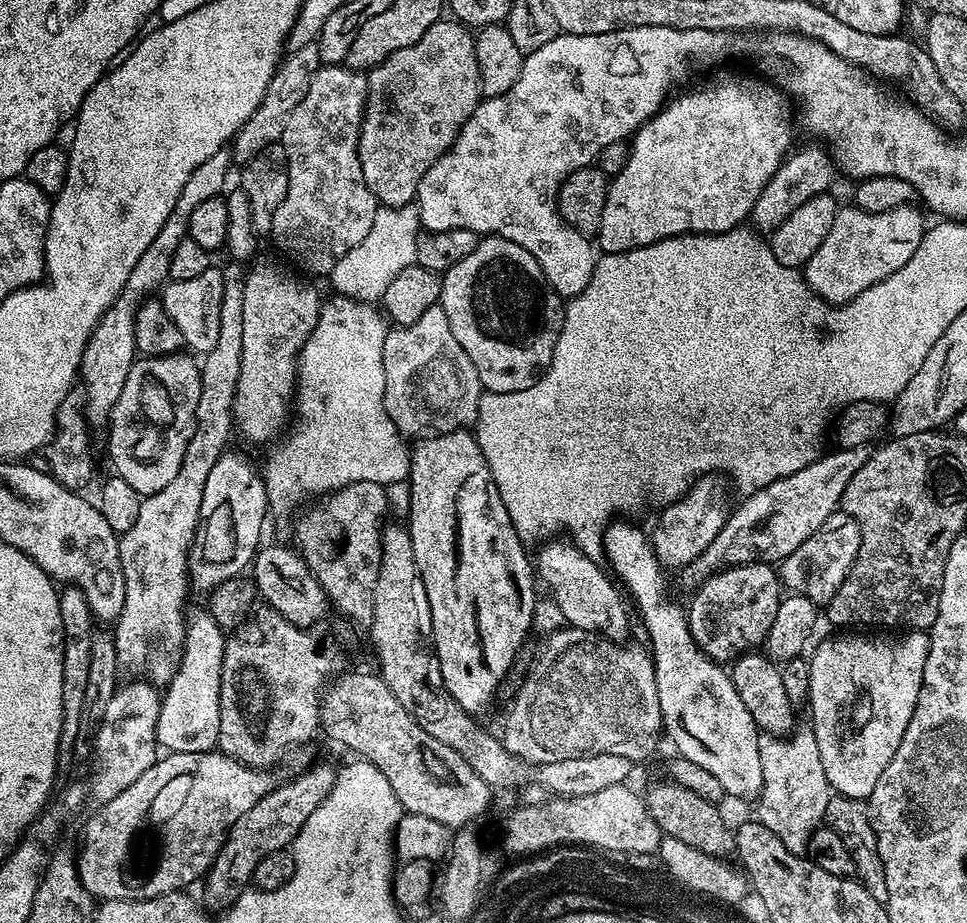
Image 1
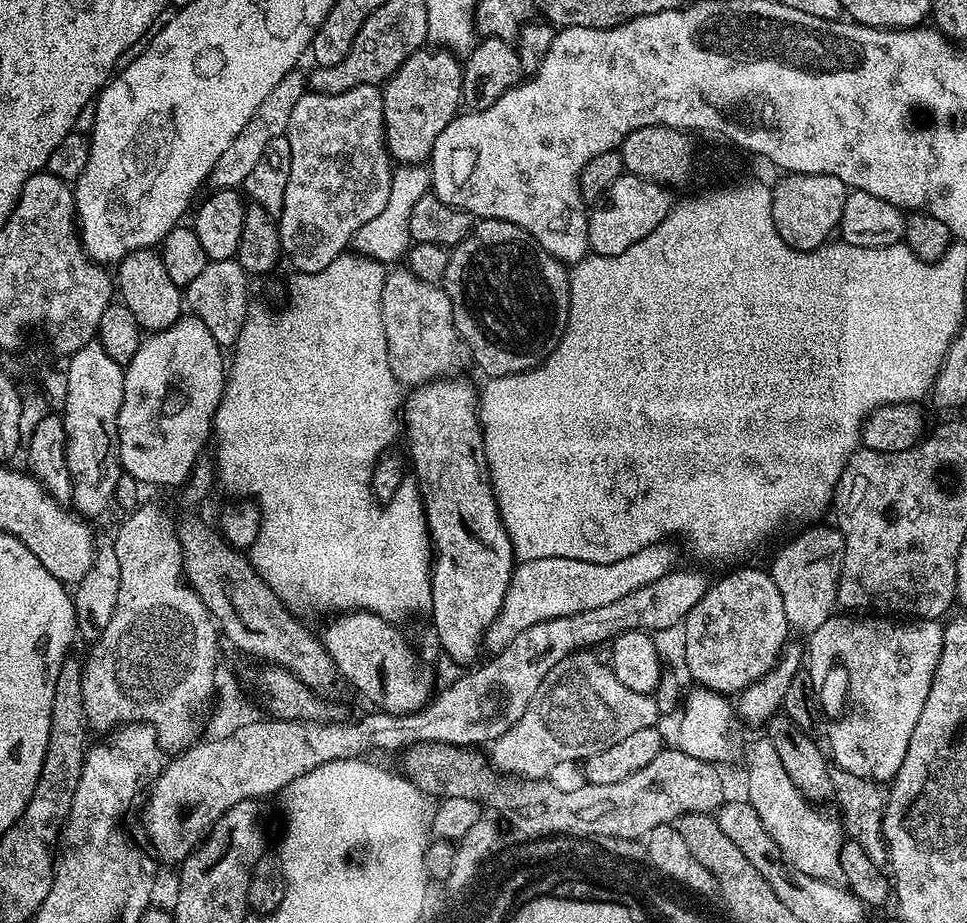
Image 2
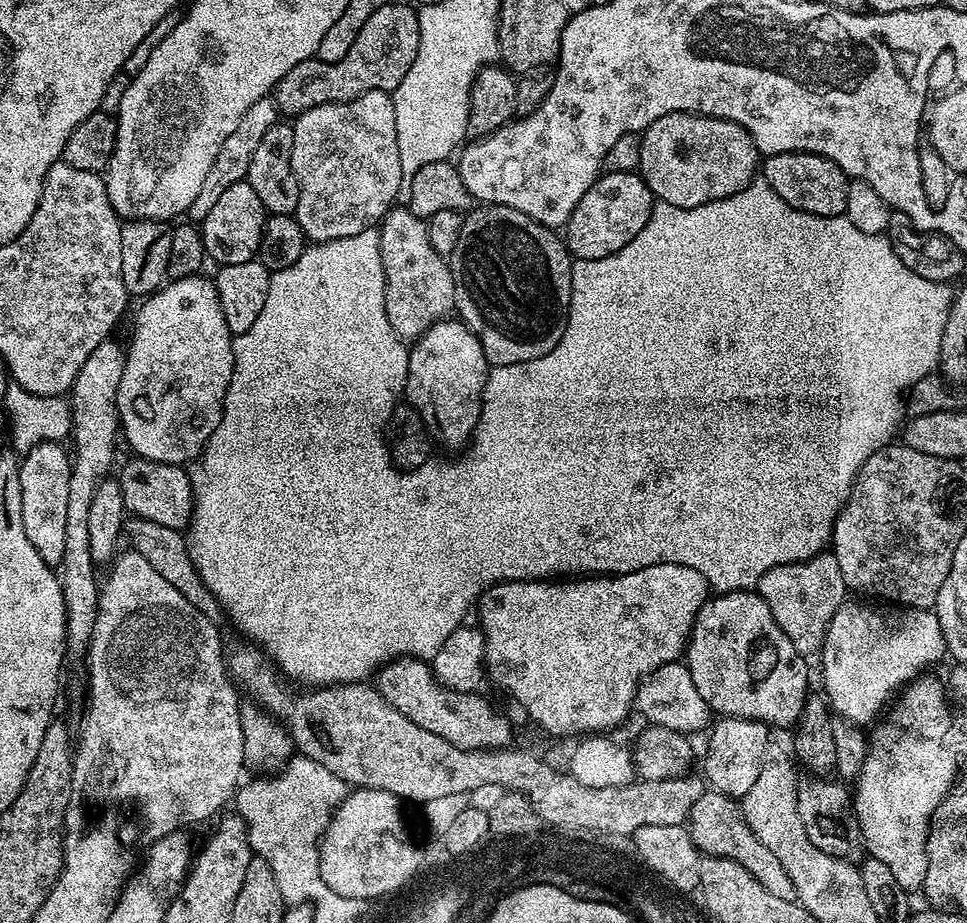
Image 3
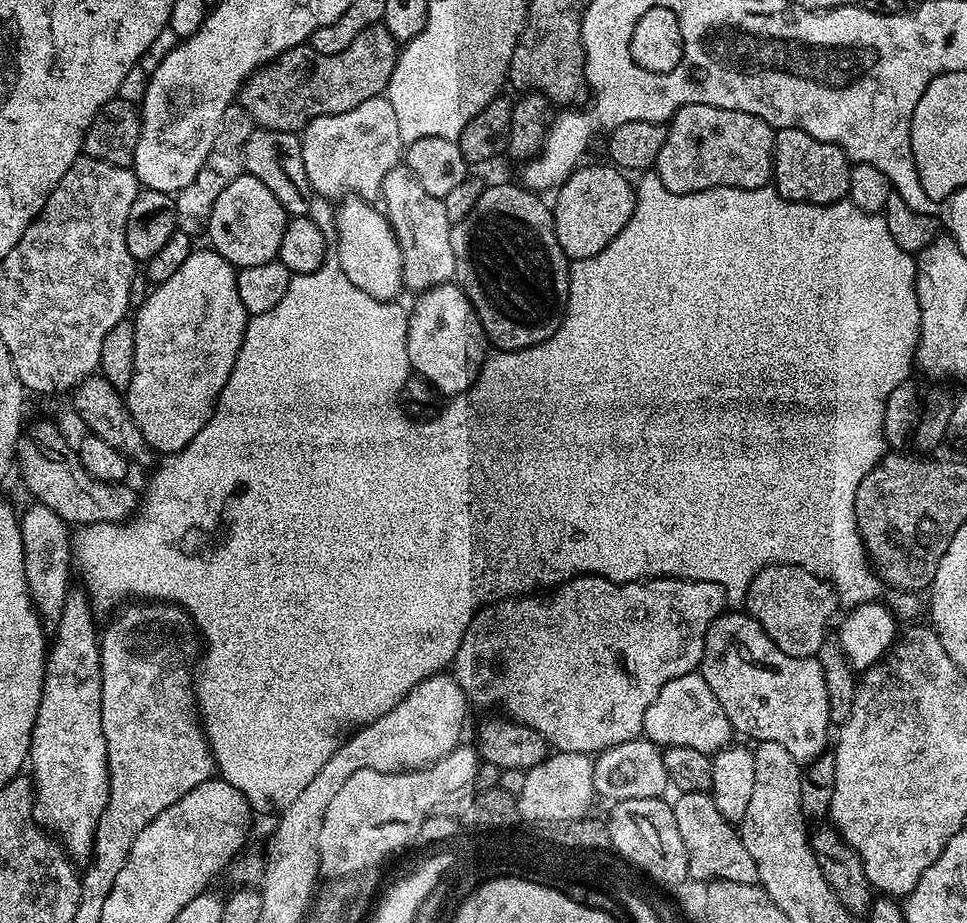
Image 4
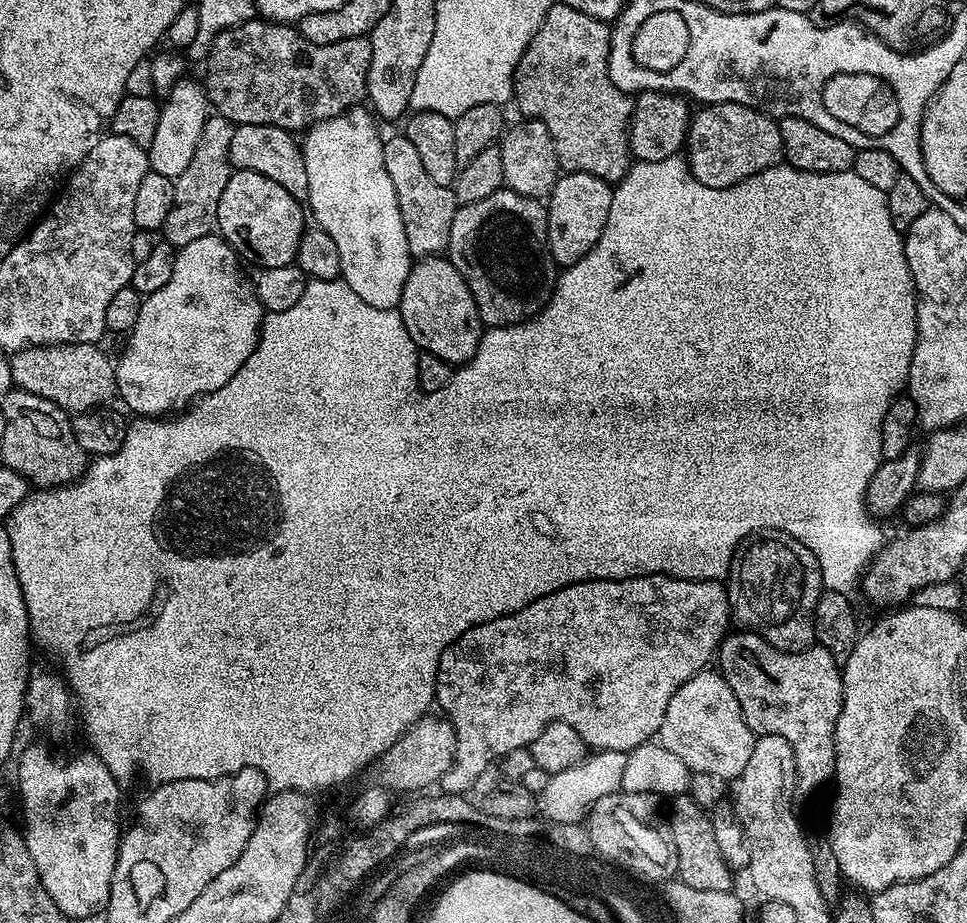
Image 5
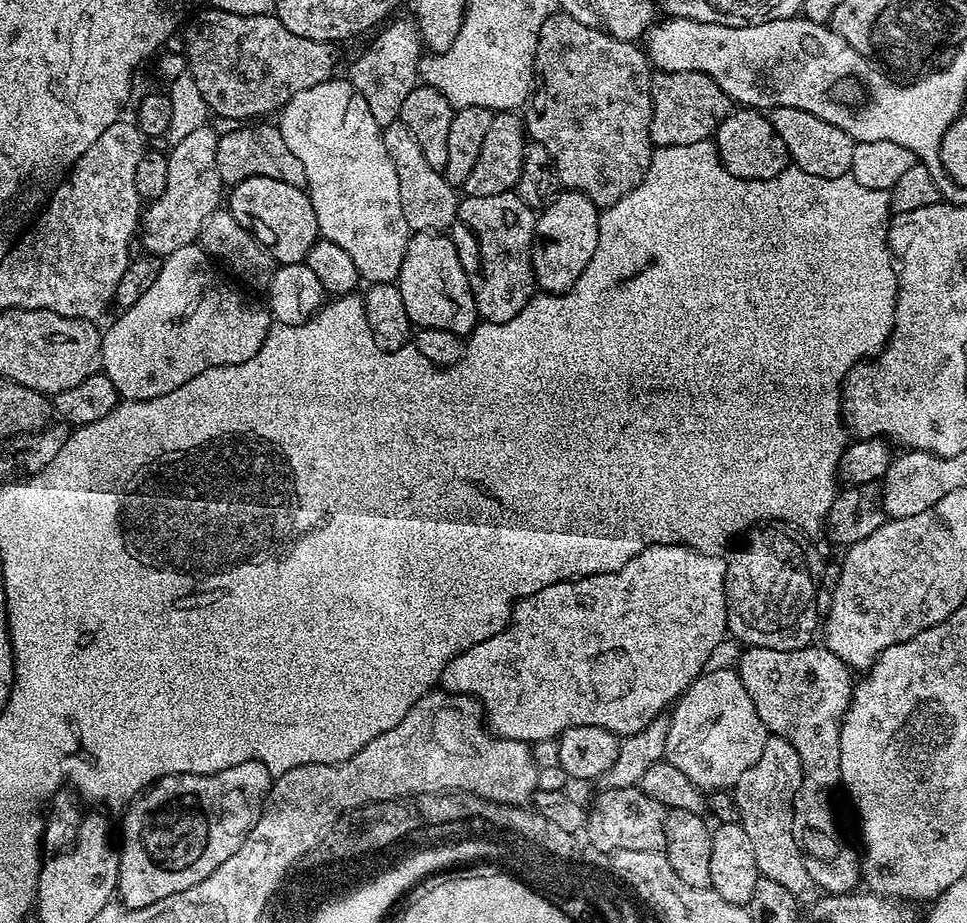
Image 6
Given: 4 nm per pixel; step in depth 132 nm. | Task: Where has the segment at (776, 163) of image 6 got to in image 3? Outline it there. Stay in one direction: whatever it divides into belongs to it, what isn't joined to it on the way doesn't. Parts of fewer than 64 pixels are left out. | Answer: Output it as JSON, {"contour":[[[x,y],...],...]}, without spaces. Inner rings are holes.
{"contour":[[[671,112],[655,119],[640,137],[640,178],[646,182],[655,199],[679,209],[693,209],[694,206],[702,206],[706,202],[730,197],[751,184],[758,172],[760,155],[756,143],[744,127],[726,119],[698,116],[688,112]]]}

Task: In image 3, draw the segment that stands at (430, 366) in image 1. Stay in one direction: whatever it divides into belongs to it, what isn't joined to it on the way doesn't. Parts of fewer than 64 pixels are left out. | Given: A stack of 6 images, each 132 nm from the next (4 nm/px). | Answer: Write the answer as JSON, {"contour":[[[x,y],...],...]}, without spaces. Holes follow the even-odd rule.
{"contour":[[[393,206],[386,215],[380,229],[380,253],[384,267],[384,285],[386,286],[386,318],[390,318],[390,326],[396,335],[405,342],[414,342],[430,326],[445,319],[453,311],[456,295],[454,294],[454,278],[449,261],[430,246],[430,234],[427,223],[412,213],[407,206]]]}

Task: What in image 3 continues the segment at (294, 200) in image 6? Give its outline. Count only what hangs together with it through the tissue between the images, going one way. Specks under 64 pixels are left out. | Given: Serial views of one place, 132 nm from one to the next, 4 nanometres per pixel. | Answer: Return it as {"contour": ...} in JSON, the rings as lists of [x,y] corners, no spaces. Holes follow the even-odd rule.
{"contour":[[[247,179],[239,180],[234,186],[229,186],[218,198],[218,203],[210,209],[210,214],[202,222],[200,236],[204,239],[204,251],[209,261],[217,260],[217,265],[237,264],[238,262],[250,262],[260,251],[262,242],[262,230],[266,213],[258,194],[254,194],[254,186],[248,184]]]}

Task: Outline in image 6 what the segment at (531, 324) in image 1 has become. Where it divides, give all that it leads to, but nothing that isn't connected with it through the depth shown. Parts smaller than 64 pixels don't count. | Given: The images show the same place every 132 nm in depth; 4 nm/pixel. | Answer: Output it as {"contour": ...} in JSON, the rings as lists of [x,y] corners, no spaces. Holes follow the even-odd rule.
{"contour":[[[515,191],[503,192],[502,194],[490,194],[489,196],[464,196],[456,206],[456,221],[452,223],[450,235],[454,246],[458,250],[458,258],[462,262],[462,266],[468,275],[470,282],[470,290],[474,294],[474,302],[476,303],[476,311],[481,321],[489,324],[497,324],[498,322],[510,322],[510,318],[514,318],[514,314],[518,314],[526,306],[526,302],[530,302],[530,298],[537,295],[536,275],[532,273],[532,246],[536,240],[536,217],[537,213],[530,206],[526,206],[526,202],[522,202],[522,198],[517,196]]]}

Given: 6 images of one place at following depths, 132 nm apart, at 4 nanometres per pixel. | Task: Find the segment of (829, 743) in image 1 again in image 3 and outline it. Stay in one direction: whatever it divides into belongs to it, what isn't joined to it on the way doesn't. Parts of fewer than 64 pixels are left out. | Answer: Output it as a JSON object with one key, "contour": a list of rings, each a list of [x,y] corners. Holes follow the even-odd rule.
{"contour":[[[845,602],[836,611],[826,630],[818,659],[824,671],[822,692],[831,711],[841,720],[865,726],[879,721],[897,693],[907,688],[917,676],[932,670],[940,659],[945,659],[946,649],[935,611],[881,606],[876,602],[860,603],[864,604]]]}

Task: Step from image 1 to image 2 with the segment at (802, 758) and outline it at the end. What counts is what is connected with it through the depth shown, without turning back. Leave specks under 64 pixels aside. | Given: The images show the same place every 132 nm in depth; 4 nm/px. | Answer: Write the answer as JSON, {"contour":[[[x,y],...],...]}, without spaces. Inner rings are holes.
{"contour":[[[760,738],[752,744],[748,752],[748,803],[758,810],[758,818],[762,818],[762,826],[778,842],[778,850],[782,850],[784,860],[790,862],[802,874],[810,874],[810,878],[836,882],[840,875],[840,846],[842,843],[842,824],[835,815],[823,816],[817,805],[808,800],[790,782],[790,774],[778,758],[778,750],[767,738]]]}

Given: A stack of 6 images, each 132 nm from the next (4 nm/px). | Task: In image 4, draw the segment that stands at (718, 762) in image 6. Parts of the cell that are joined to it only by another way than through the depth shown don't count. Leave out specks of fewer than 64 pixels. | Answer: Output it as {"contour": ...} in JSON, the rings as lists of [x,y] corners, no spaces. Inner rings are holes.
{"contour":[[[699,671],[690,674],[682,674],[682,678],[674,678],[674,682],[666,682],[662,690],[658,690],[658,698],[646,710],[643,735],[657,746],[665,749],[672,747],[690,747],[692,750],[702,751],[707,754],[715,754],[722,748],[729,747],[733,743],[734,733],[730,718],[726,718],[726,710],[714,698],[714,690],[706,686],[706,678],[702,678]]]}

